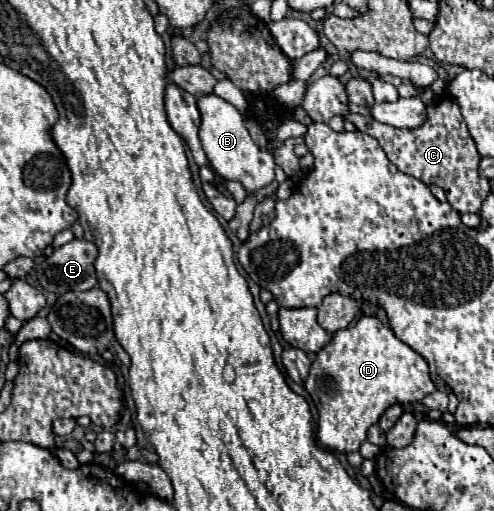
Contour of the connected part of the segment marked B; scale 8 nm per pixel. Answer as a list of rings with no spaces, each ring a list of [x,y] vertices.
[[[202,94],[196,98],[196,104],[202,114],[200,142],[204,146],[208,160],[216,168],[216,172],[220,176],[224,176],[226,180],[242,182],[244,188],[248,190],[248,194],[270,184],[276,178],[274,176],[274,168],[276,168],[274,154],[262,152],[256,148],[256,144],[252,142],[252,138],[244,126],[244,116],[238,112],[238,108],[216,94]]]

